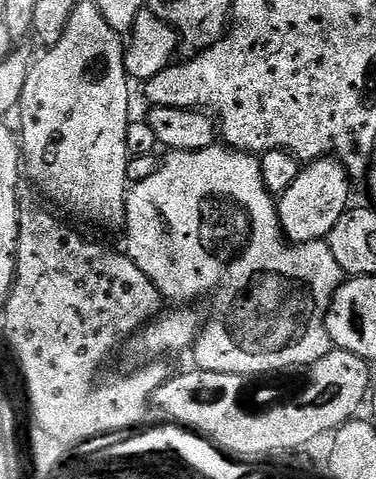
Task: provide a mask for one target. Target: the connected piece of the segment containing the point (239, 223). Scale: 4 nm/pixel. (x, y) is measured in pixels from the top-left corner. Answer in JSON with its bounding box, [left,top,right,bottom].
[125,143,344,377]

